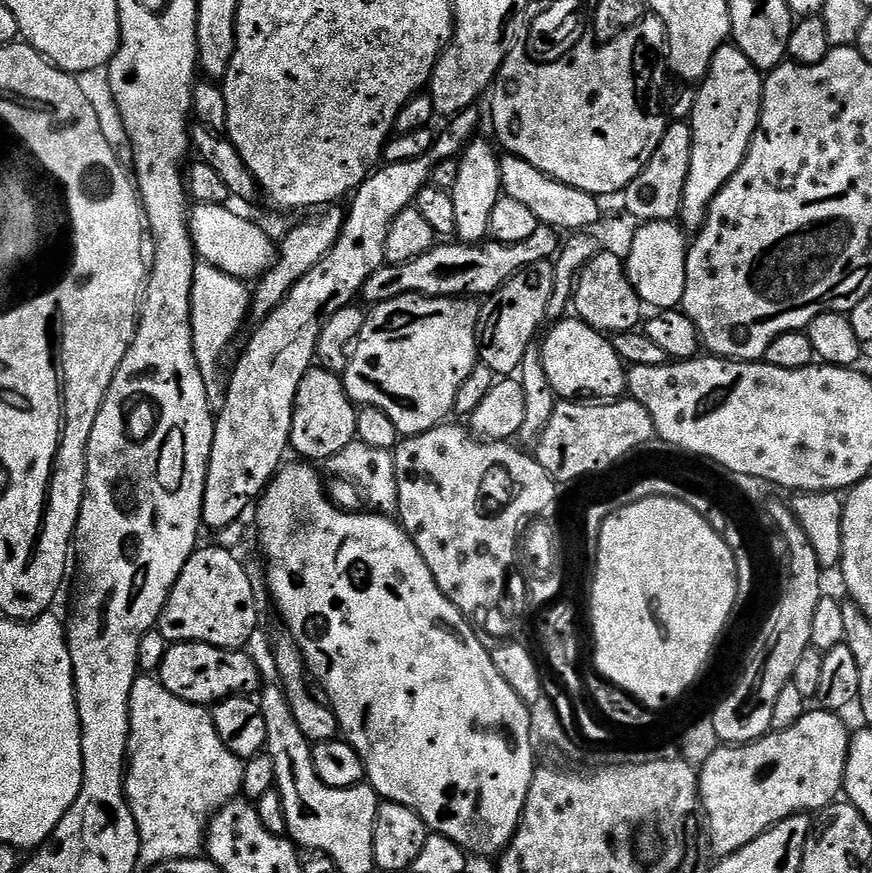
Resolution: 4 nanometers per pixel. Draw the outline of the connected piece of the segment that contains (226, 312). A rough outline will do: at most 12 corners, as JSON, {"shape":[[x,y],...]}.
{"shape":[[203,262],[192,283],[194,358],[224,405],[220,359],[250,320],[245,281]]}

